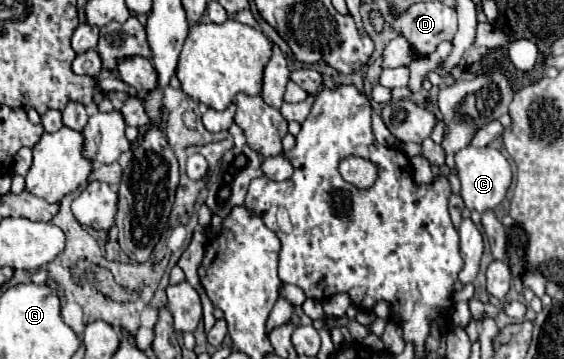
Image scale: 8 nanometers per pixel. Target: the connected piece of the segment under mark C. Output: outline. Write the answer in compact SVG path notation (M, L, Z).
M484 146L484 148L462 148L460 152L456 152L454 156L456 160L456 174L462 182L462 190L460 196L466 204L468 210L476 210L476 212L486 212L486 210L494 210L506 196L506 190L512 182L512 172L510 172L510 164L508 160L492 146Z

